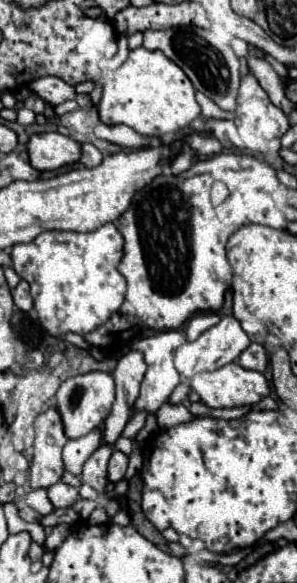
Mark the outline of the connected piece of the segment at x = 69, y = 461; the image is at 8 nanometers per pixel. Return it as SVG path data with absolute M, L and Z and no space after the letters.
M95 428L91 430L91 434L77 438L77 440L69 440L63 448L63 464L67 472L73 472L77 478L81 476L83 464L87 462L87 458L101 446L101 430Z

